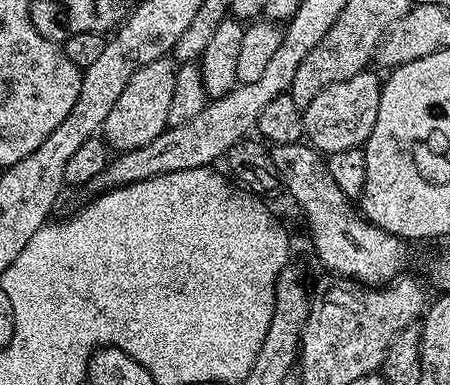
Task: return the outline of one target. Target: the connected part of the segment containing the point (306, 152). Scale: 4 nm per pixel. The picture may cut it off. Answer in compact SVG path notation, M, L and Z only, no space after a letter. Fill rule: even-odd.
M308 142L279 143L272 148L273 168L281 178L281 187L289 190L291 198L297 202L299 210L309 222L309 235L313 238L313 247L317 250L317 259L326 267L326 272L342 275L344 279L353 279L367 287L384 287L393 282L406 270L410 244L376 227L366 219L335 185L326 156Z

